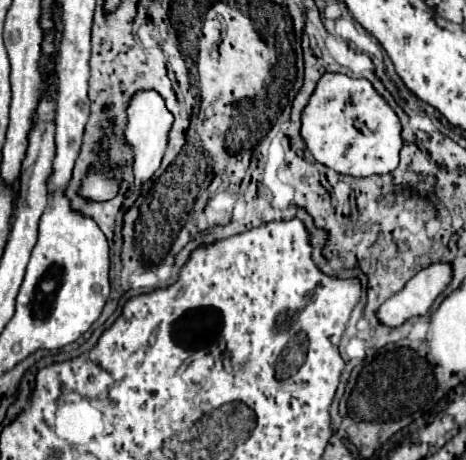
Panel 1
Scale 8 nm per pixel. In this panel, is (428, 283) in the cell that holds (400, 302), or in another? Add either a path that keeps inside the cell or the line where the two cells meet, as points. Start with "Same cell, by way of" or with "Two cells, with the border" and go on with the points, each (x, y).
Same cell, by way of (413, 288)

